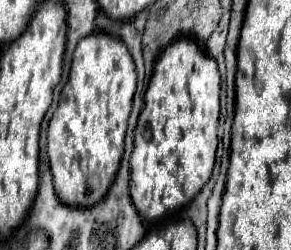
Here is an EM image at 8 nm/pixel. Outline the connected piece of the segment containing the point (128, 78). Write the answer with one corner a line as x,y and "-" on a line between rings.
92,33
76,45
70,79
62,101
48,125
48,157
54,189
60,201
92,207
108,193
124,155
124,137
136,91
136,67
124,41

